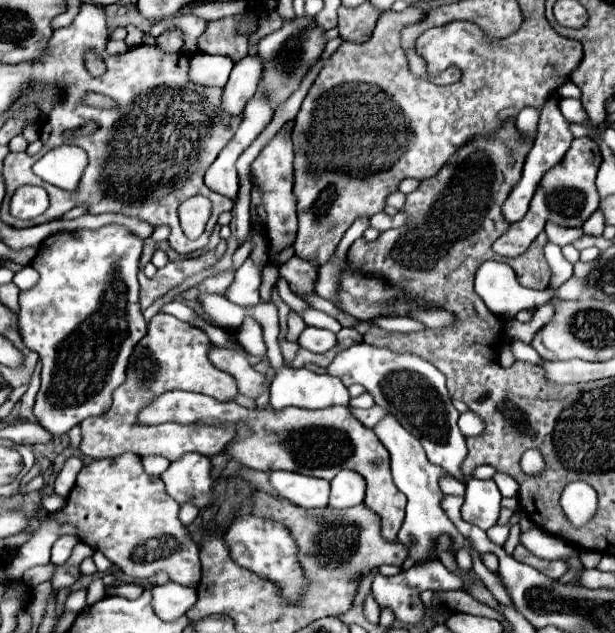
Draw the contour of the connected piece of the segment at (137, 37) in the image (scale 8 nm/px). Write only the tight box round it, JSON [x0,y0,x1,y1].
[125,26,143,50]

